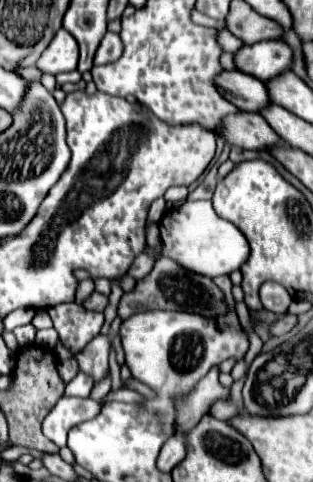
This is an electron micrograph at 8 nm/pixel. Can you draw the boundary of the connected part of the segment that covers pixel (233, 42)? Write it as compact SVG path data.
M227 29L220 30L220 34L228 34L228 36L224 36L224 40L220 40L220 42L218 42L221 48L226 52L235 53L244 45L242 40L236 38Z

